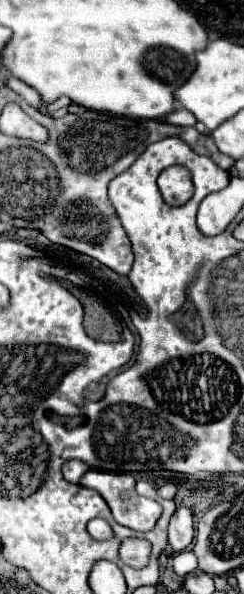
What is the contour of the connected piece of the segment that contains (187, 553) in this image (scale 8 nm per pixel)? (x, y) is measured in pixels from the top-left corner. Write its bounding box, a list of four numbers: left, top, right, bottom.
[171,549,197,577]

